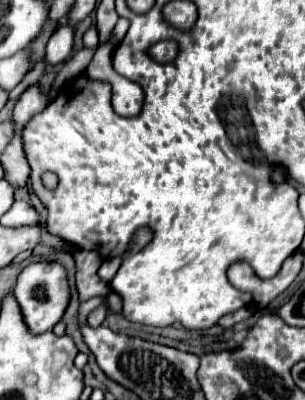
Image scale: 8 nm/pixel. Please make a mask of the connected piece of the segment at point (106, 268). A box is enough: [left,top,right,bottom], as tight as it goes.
[99,258,121,282]

